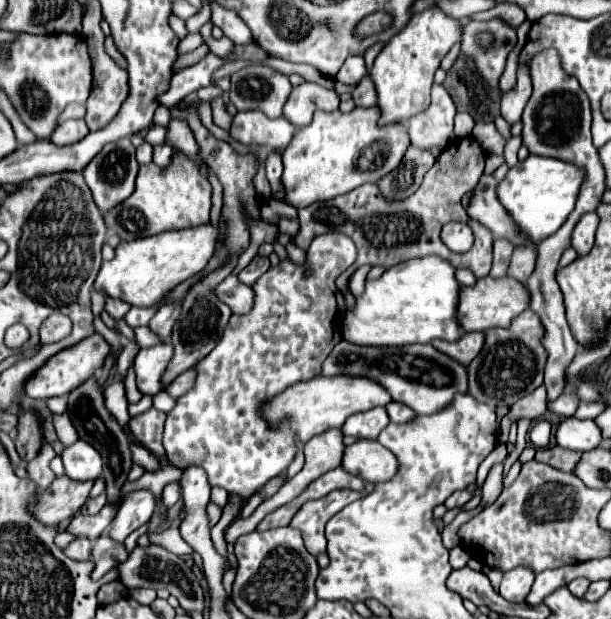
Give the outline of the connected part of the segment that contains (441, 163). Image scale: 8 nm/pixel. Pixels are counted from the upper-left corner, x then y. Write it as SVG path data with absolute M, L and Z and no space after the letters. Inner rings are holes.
M473 137L457 139L437 157L435 165L425 175L423 185L411 197L407 197L407 201L389 203L381 197L377 185L361 185L351 193L337 195L329 201L323 201L323 209L297 209L299 231L293 241L297 247L307 249L313 237L321 233L337 231L351 237L357 245L355 269L365 263L393 267L413 257L437 255L449 261L457 269L465 267L465 269L471 269L475 277L485 277L489 275L489 269L491 269L493 233L485 225L479 225L479 221L471 221L461 205L463 195L469 193L477 185L479 177L483 175L483 167L485 167L485 153L479 147L479 143ZM449 221L469 223L475 235L475 243L471 251L459 255L459 253L451 253L443 245L443 241L439 239L439 231Z

